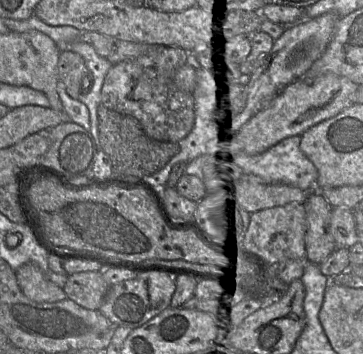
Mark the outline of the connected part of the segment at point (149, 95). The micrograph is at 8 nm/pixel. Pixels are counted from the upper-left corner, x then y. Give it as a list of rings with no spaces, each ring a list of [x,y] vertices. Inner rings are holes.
[[[152,46],[144,56],[114,64],[104,79],[101,104],[134,118],[148,137],[178,143],[191,132],[195,121],[193,95],[179,90],[173,82],[175,72],[187,64],[188,55],[180,47]]]

